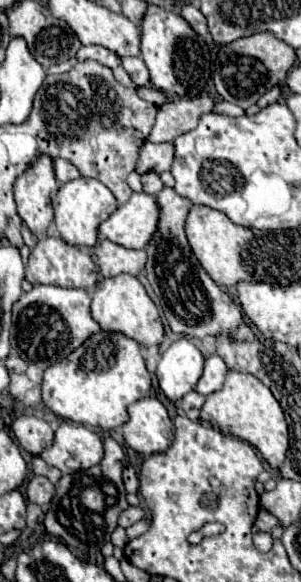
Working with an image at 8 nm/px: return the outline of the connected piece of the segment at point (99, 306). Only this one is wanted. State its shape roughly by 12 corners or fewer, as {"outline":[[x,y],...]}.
{"outline":[[131,274],[97,282],[91,316],[143,346],[163,342],[159,310]]}

